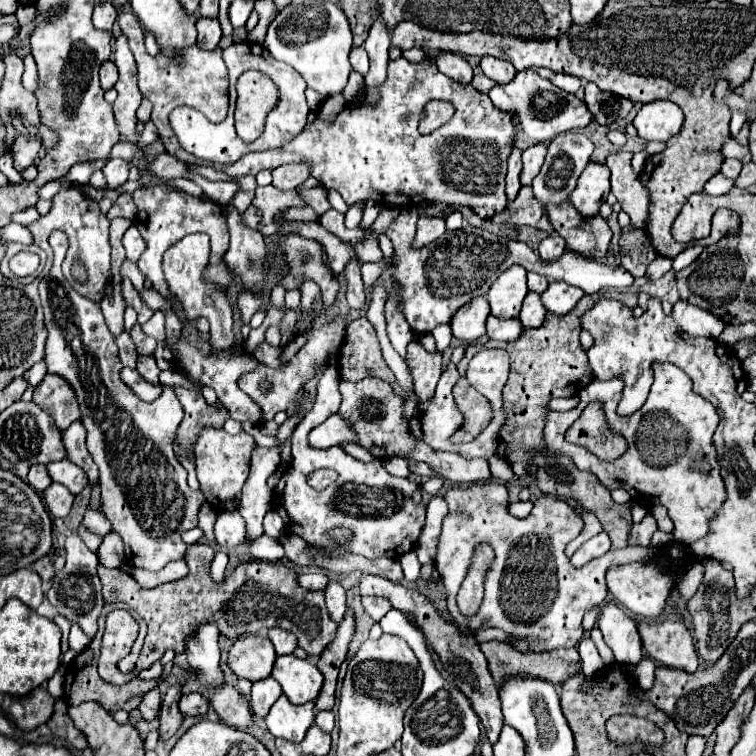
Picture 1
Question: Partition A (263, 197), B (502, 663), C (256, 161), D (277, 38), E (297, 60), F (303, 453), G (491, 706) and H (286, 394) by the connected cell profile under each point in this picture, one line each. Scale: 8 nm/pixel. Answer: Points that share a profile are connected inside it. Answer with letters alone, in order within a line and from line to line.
A
B
C
D E
F
G
H

